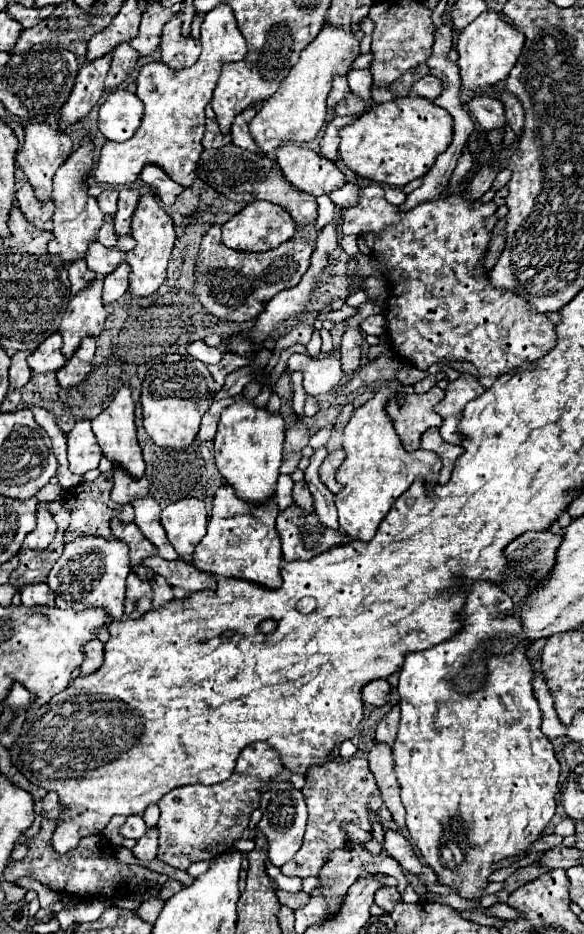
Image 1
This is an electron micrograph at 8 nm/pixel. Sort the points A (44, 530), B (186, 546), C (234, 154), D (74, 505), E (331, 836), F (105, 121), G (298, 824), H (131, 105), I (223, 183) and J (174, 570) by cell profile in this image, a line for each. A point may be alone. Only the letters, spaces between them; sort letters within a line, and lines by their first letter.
A
B
C I
D
E
F H
G
J

